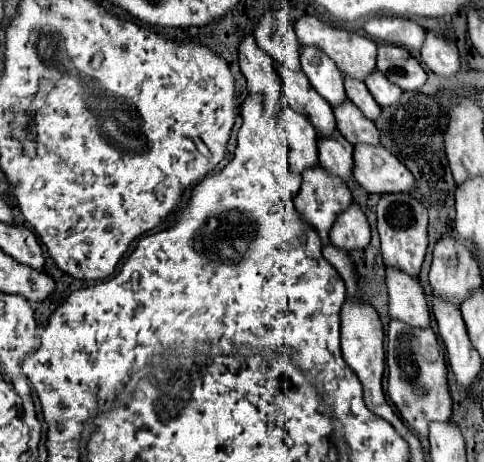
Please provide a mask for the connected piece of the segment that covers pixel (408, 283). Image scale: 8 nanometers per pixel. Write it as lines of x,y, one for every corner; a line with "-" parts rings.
386,269
386,285
390,295
388,307
392,319
400,319
420,329
430,327
430,313
418,277
410,277
396,269

